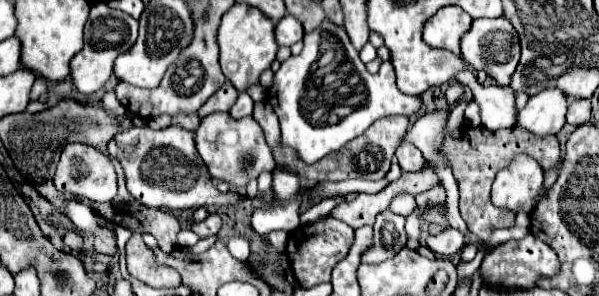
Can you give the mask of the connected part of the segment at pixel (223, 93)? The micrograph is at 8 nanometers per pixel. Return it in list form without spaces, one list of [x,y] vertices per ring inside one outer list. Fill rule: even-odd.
[[[225,81],[225,85],[223,85],[207,103],[201,105],[201,109],[197,111],[199,117],[203,119],[203,117],[207,117],[207,115],[211,115],[211,113],[217,113],[217,111],[223,111],[223,113],[229,111],[231,105],[235,103],[237,95],[239,95],[239,91],[237,91],[229,81]]]

